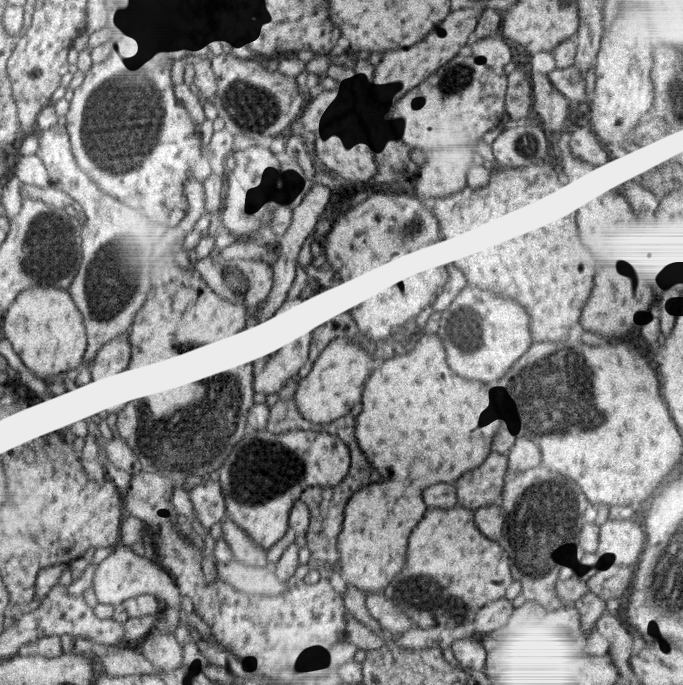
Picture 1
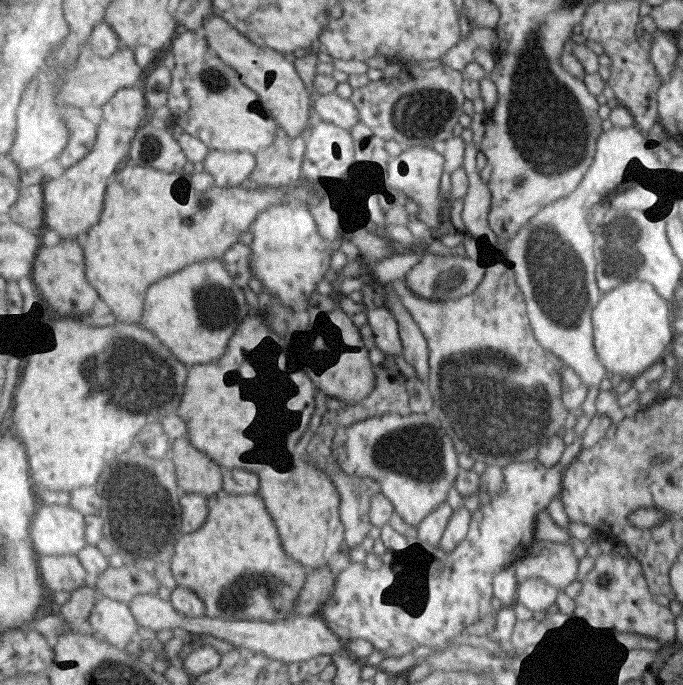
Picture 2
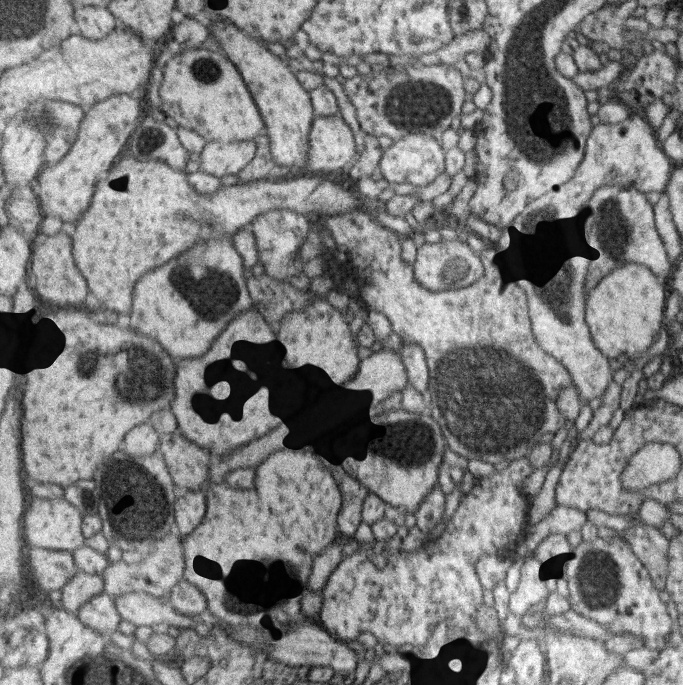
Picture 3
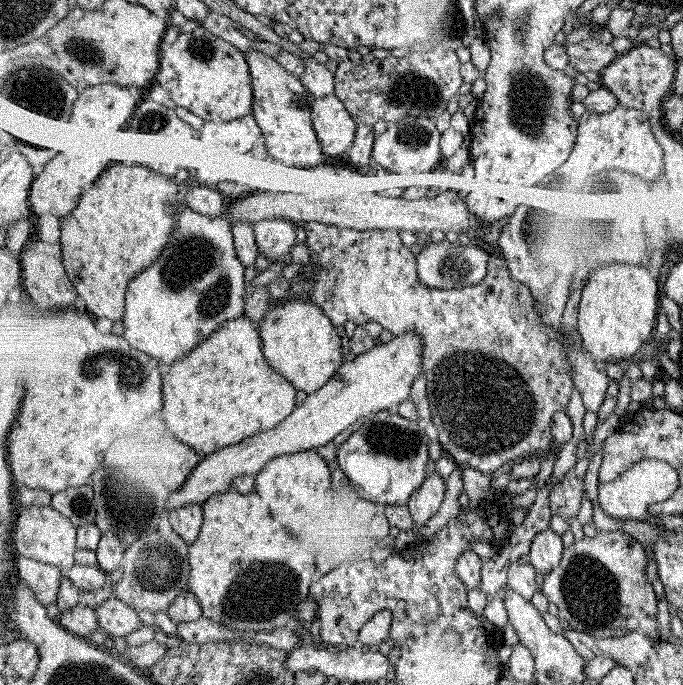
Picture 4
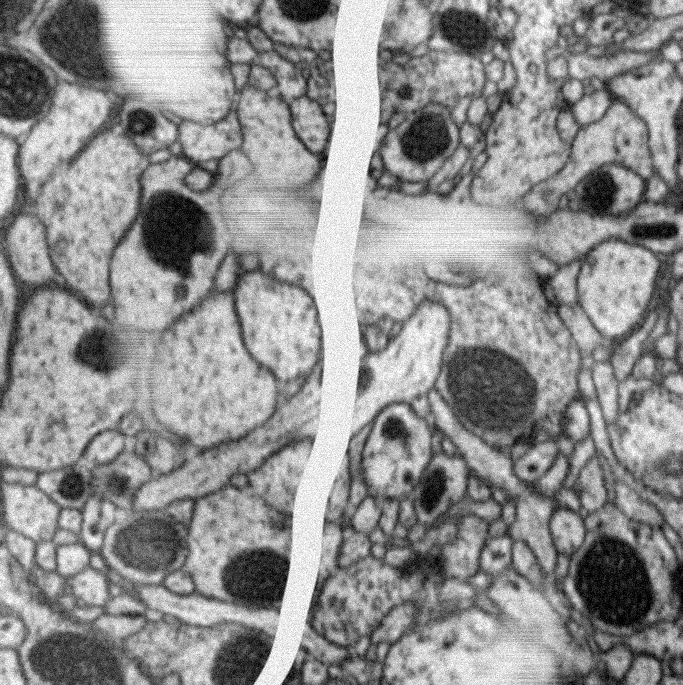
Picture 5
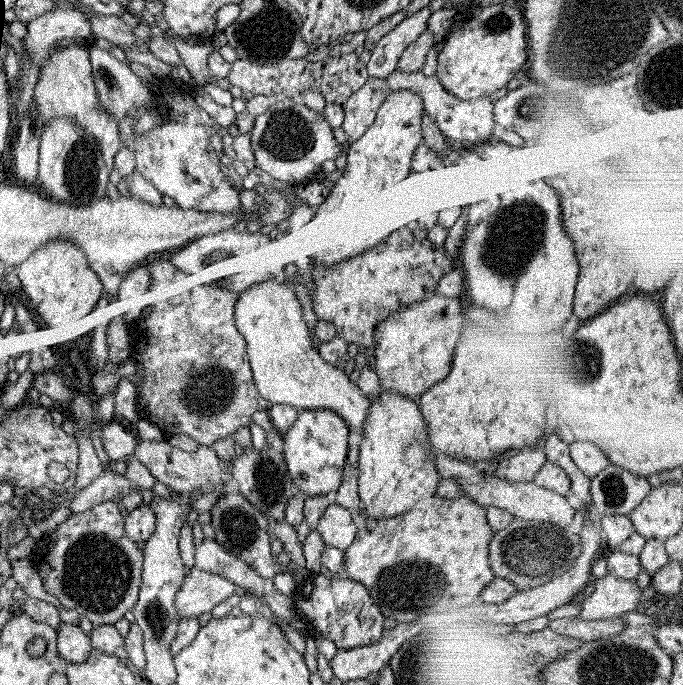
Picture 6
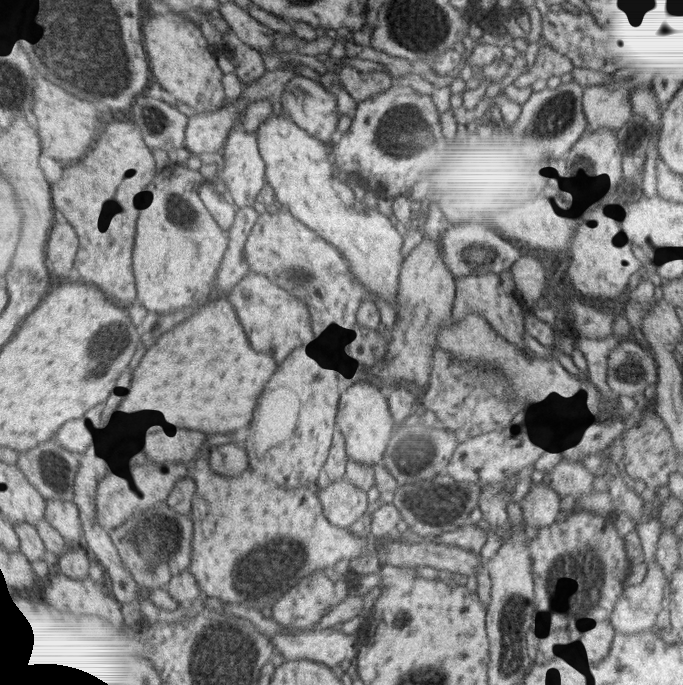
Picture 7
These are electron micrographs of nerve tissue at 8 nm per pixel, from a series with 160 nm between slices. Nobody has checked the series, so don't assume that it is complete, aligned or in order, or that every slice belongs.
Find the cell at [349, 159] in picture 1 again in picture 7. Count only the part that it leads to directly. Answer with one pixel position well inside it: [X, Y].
[312, 109]

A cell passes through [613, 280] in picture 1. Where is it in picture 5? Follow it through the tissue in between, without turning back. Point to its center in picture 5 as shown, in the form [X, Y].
[27, 243]

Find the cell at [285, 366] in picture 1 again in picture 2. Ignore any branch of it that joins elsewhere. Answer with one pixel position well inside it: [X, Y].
[384, 327]

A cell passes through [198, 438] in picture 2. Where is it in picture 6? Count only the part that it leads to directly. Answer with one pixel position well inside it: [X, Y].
[487, 406]

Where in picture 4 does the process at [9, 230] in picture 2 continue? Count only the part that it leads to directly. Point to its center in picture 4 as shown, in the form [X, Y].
[0, 273]

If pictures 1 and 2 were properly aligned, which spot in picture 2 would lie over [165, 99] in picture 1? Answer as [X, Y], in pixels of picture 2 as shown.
[512, 111]

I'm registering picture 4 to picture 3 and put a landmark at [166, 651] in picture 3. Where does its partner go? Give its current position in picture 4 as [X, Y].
[163, 666]

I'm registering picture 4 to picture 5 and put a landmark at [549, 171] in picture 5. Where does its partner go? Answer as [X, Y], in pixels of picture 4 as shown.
[545, 163]

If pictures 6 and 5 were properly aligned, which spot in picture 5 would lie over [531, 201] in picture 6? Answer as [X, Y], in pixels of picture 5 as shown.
[149, 182]

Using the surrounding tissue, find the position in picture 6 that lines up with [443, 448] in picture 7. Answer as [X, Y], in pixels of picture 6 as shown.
[244, 456]

